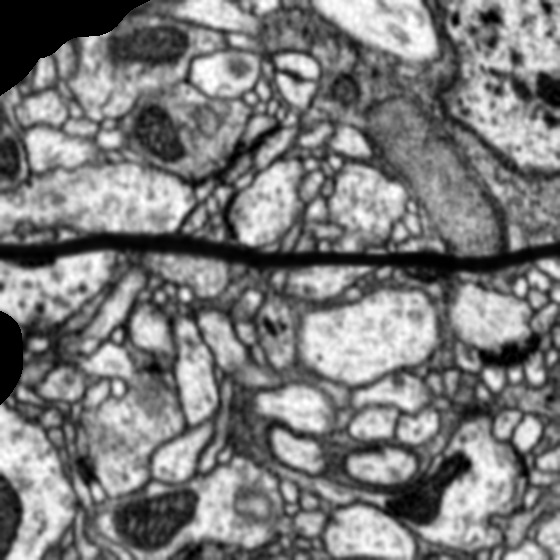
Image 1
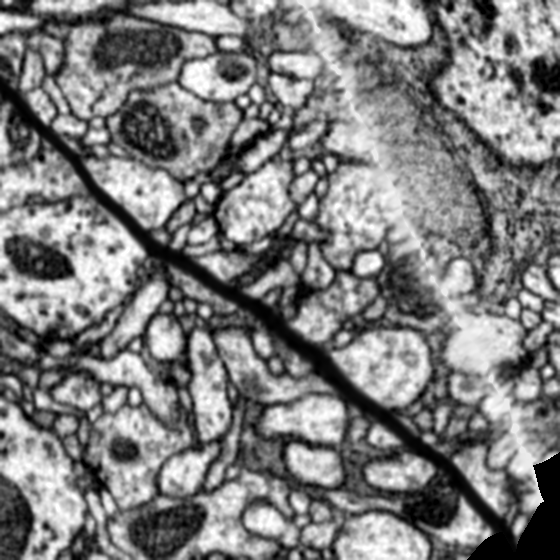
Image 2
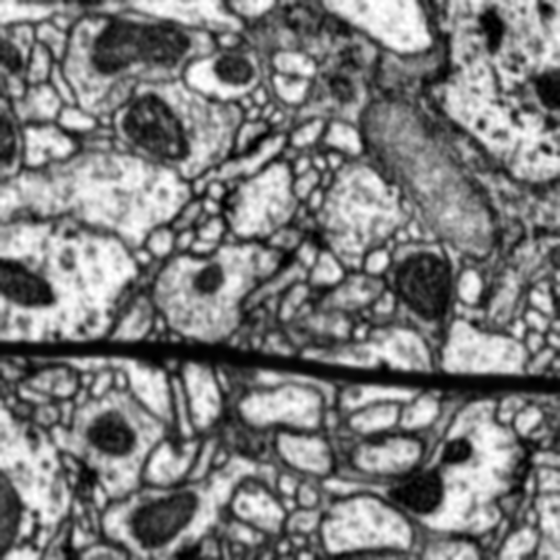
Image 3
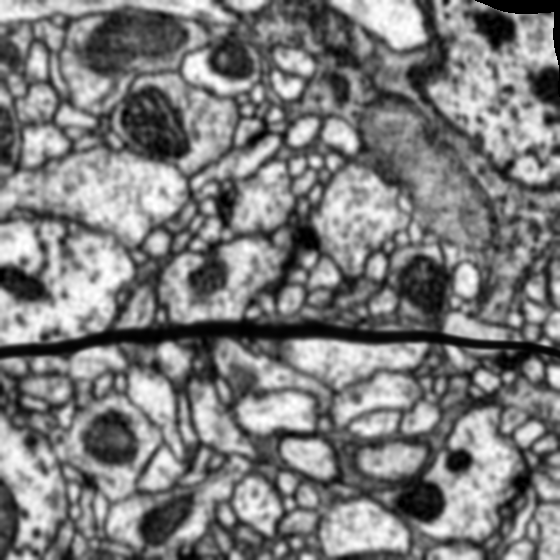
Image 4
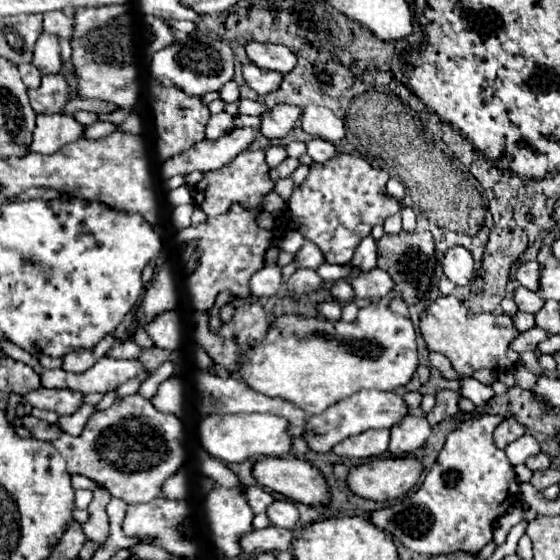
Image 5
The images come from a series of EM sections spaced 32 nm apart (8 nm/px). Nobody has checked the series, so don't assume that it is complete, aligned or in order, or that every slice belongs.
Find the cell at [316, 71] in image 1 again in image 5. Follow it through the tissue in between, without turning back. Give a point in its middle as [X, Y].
[278, 59]

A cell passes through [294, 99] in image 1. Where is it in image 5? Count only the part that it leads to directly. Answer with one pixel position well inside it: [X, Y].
[262, 82]

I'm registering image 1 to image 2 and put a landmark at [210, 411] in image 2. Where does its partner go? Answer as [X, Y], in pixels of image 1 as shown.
[198, 395]

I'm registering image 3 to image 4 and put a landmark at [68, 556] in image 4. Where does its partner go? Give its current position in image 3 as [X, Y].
[68, 550]

